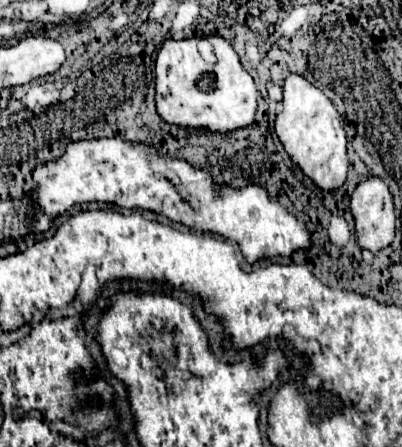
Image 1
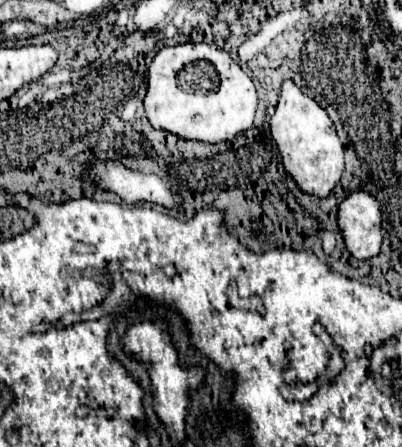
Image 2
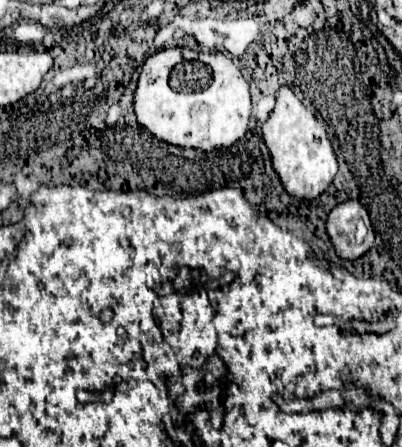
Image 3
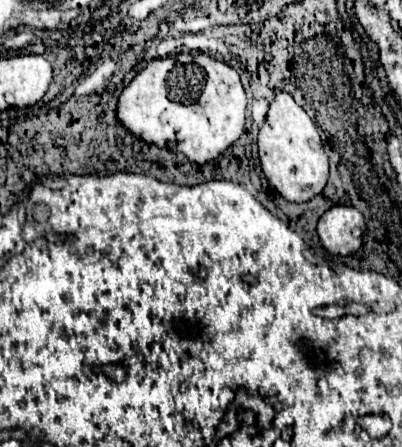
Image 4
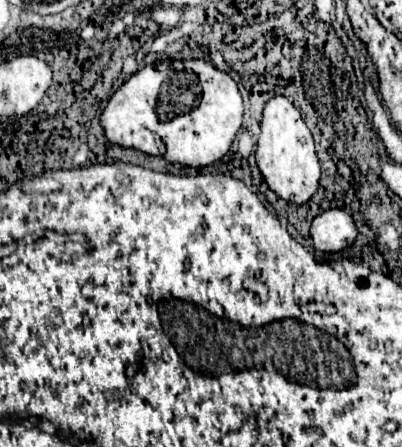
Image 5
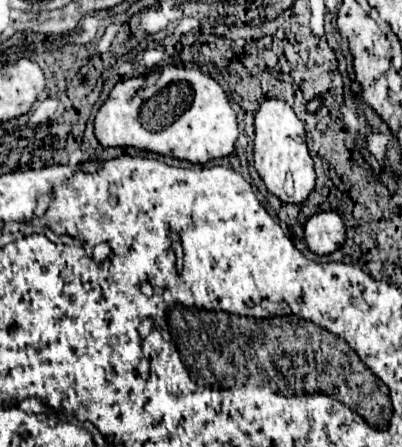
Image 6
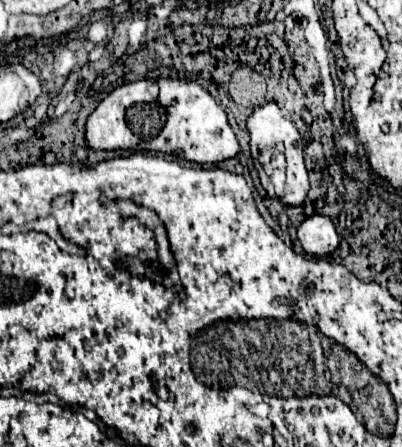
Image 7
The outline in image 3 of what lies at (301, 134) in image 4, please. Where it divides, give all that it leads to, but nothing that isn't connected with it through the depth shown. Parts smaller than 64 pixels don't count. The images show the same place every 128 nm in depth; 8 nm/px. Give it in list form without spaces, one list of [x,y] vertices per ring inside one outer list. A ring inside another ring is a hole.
[[[288,86],[278,90],[276,106],[270,118],[262,124],[262,134],[272,156],[272,166],[290,196],[314,200],[332,184],[338,172],[338,160],[324,122],[316,120],[316,116],[298,100],[298,96]]]

